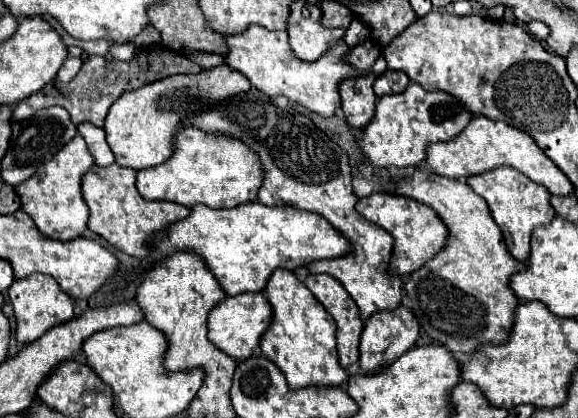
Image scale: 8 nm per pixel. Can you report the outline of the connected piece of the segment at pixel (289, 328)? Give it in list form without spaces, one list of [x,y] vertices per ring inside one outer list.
[[[276,270],[268,280],[264,294],[272,304],[274,322],[270,330],[266,330],[266,334],[262,336],[260,348],[262,354],[284,372],[288,386],[292,390],[298,390],[308,386],[330,388],[346,384],[348,374],[338,362],[338,352],[334,358],[336,322],[314,298],[314,294],[296,278],[296,274],[288,270]]]

